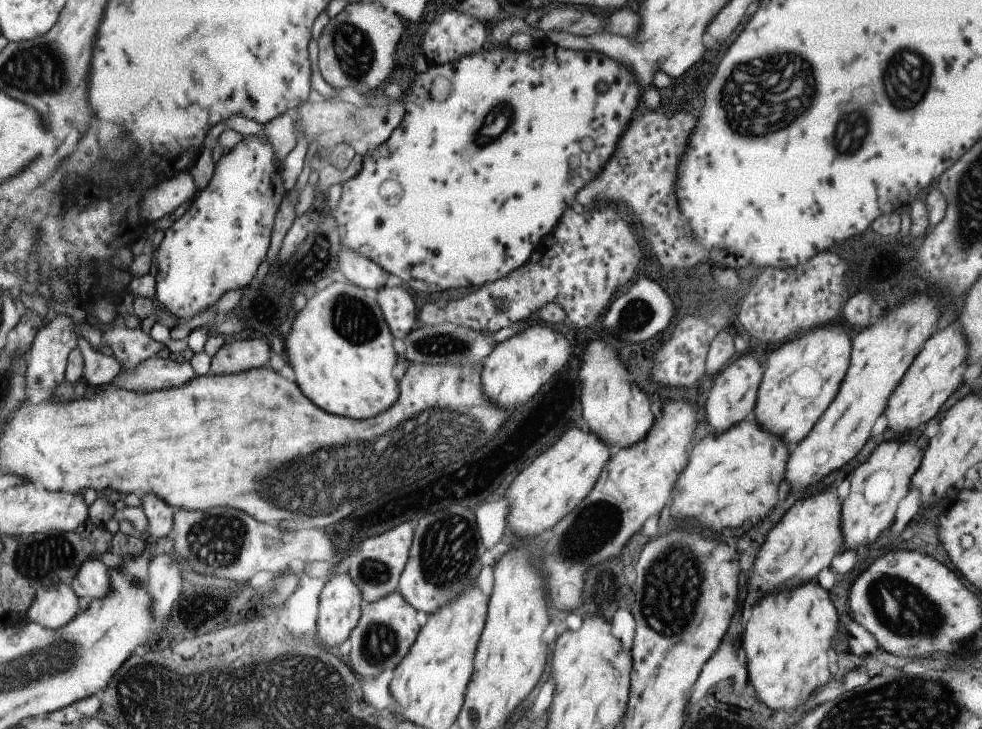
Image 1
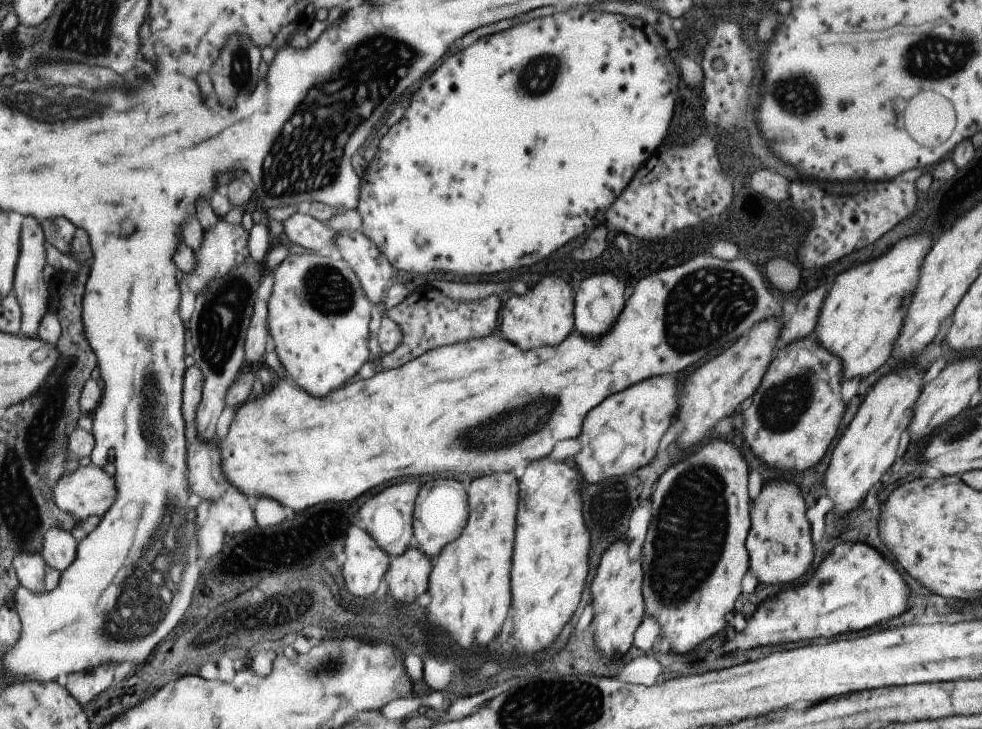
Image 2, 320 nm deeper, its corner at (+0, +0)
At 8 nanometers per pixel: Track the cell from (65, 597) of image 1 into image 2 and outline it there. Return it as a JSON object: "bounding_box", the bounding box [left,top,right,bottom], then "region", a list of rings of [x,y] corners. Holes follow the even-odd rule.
{"bounding_box":[14,553,46,592],"region":[[[19,553],[14,558],[15,575],[31,592],[42,591],[46,583],[46,560],[41,553]]]}

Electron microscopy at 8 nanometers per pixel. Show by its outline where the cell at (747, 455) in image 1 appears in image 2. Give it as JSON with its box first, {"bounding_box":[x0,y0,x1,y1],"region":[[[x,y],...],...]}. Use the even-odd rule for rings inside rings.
{"bounding_box":[743,338,843,472],"region":[[[800,338],[775,350],[772,361],[751,396],[751,406],[743,412],[743,436],[753,454],[767,466],[787,472],[801,472],[817,464],[843,418],[839,394],[841,362],[815,340]]]}

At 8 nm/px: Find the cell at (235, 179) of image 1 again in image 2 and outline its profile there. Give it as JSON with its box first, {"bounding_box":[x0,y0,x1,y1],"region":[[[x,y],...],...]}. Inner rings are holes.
{"bounding_box":[180,217,248,296],"region":[[[221,217],[217,226],[205,232],[197,252],[196,267],[187,276],[180,274],[181,281],[197,296],[211,279],[228,273],[248,255],[245,243],[248,234],[241,225],[232,226]]]}

